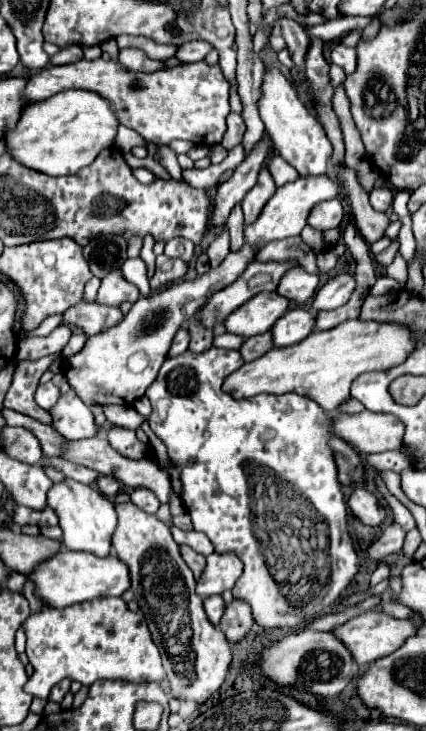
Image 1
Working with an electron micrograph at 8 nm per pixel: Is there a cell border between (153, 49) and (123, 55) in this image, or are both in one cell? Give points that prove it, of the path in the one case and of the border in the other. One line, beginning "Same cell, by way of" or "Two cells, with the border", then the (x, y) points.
Two cells, with the border (120, 49), (122, 49), (123, 47), (138, 47), (144, 49), (145, 53), (150, 58), (153, 58), (154, 60), (163, 61)

